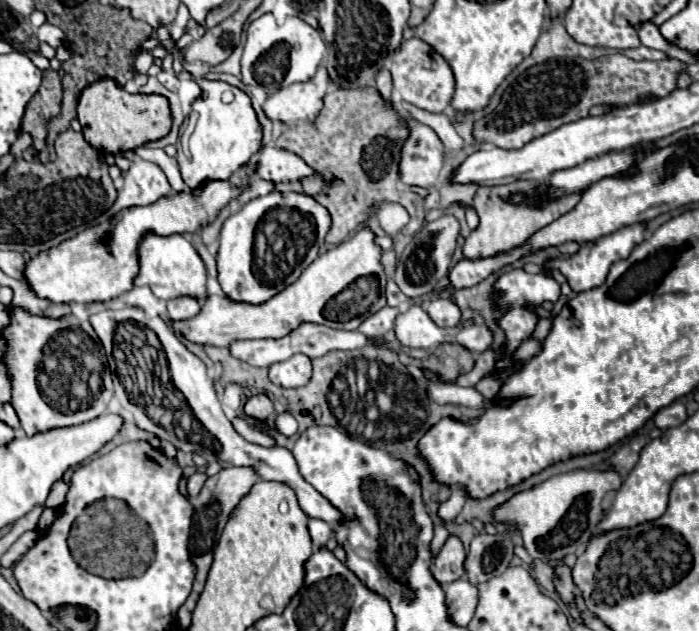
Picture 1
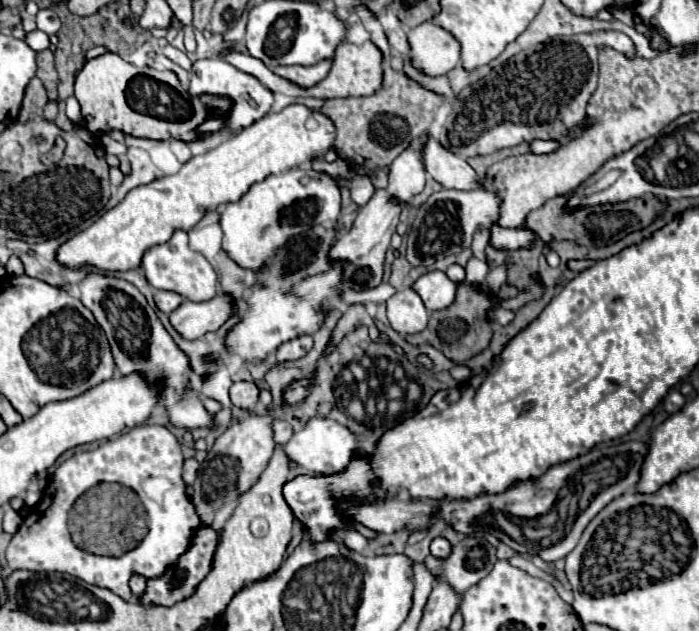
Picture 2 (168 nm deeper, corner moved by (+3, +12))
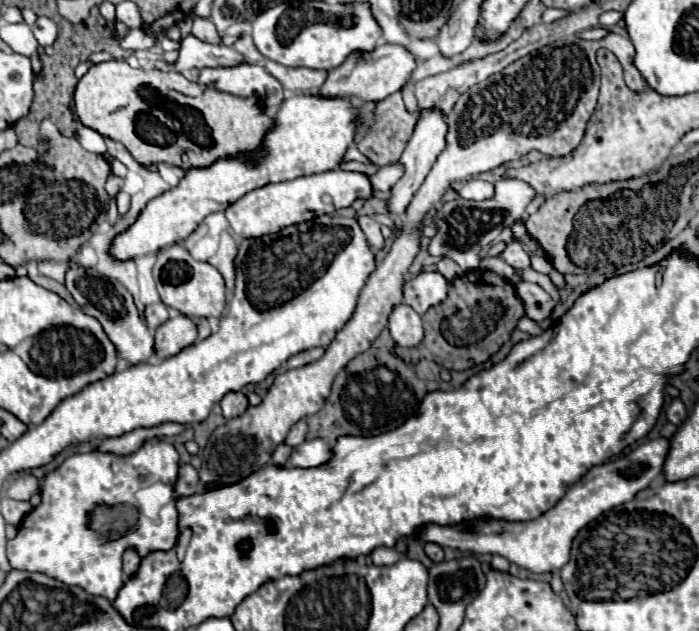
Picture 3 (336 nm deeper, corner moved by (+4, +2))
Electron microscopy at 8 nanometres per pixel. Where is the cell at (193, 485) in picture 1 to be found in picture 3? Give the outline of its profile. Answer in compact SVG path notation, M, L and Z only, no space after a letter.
M183 464L179 468L179 478L175 482L175 492L181 498L187 498L191 494L199 492L199 478L197 478L197 470L191 464Z

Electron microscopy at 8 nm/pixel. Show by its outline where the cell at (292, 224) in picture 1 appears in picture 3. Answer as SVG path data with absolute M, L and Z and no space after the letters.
M333 170L313 176L301 176L289 182L267 184L263 188L251 190L249 194L233 202L225 210L225 216L235 236L247 240L247 238L261 238L267 234L277 234L285 226L309 222L311 218L319 218L319 214L333 214L335 208L347 208L353 204L355 198L369 198L369 196L371 196L371 184L365 174Z

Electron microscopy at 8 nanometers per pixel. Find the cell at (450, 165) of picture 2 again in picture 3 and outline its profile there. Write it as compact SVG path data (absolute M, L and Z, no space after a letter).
M469 178L465 182L459 182L455 190L465 200L487 200L493 196L493 186L479 178Z

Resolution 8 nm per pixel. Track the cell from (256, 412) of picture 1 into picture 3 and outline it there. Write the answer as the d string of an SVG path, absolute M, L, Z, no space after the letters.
M231 392L227 396L223 396L221 400L221 408L223 408L223 416L229 418L237 418L239 414L243 414L249 406L249 400L243 392Z

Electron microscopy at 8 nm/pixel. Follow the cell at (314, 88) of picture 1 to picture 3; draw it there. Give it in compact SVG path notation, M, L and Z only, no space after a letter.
M267 60L267 72L275 76L285 90L289 92L315 92L327 78L325 70L309 70L309 68L287 68L277 62Z

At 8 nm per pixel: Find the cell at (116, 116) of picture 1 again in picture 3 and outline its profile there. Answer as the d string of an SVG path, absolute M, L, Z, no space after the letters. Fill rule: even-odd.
M109 60L91 66L75 88L75 108L83 126L97 130L105 138L121 142L143 166L153 170L159 162L181 166L183 170L205 168L225 156L255 152L265 130L271 126L271 118L257 106L257 96L239 98L197 82L189 82L179 72L137 70L131 68L125 60ZM141 122L149 124L145 132L137 130Z

